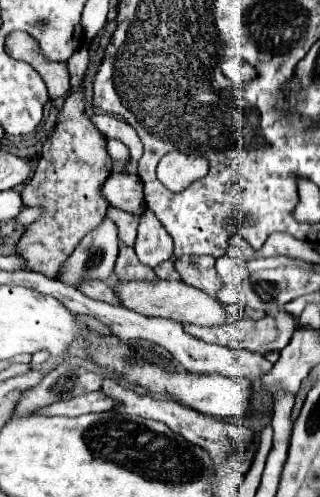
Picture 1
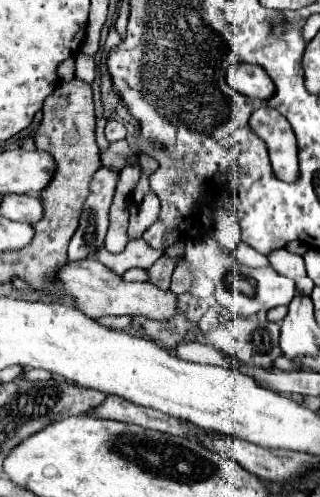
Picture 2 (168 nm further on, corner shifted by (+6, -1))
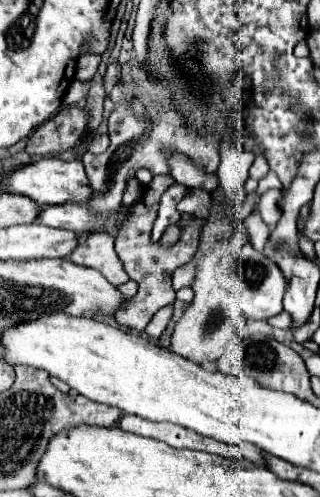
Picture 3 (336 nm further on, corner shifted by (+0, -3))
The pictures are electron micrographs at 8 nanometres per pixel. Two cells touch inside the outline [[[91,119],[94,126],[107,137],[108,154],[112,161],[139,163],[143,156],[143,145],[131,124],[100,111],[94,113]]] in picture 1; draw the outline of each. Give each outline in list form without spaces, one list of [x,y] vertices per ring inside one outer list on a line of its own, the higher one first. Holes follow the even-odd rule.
[[[97,111],[91,116],[92,122],[107,139],[117,138],[126,145],[128,160],[138,164],[143,156],[143,145],[138,133],[127,121],[122,121],[115,115]]]
[[[117,138],[107,139],[107,149],[112,161],[128,161],[128,151],[126,145]]]

